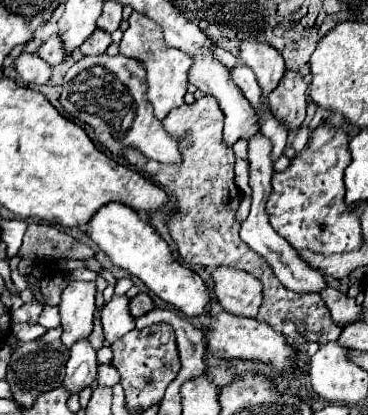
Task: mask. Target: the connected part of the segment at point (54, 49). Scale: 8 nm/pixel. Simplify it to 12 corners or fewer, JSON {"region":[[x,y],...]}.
{"region":[[52,35],[38,49],[50,67],[64,61],[62,41]]}

